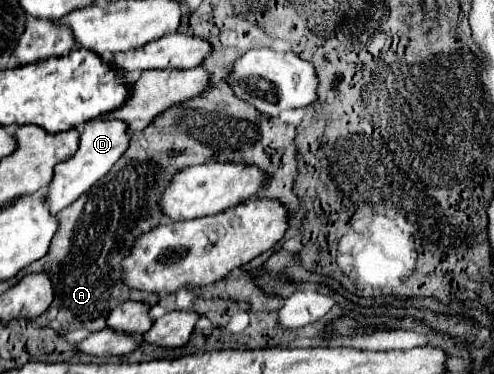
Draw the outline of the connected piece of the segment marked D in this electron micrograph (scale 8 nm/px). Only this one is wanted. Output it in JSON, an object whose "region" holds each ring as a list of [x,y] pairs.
{"region":[[[96,117],[96,119],[88,121],[84,127],[84,133],[80,137],[78,153],[68,161],[58,163],[54,169],[56,173],[54,173],[54,179],[46,193],[50,211],[54,215],[60,213],[64,207],[68,207],[72,201],[76,201],[76,197],[80,197],[84,191],[88,191],[100,177],[104,177],[112,169],[112,165],[124,155],[128,145],[130,145],[128,123],[118,121],[118,119],[104,119],[104,117]]]}

